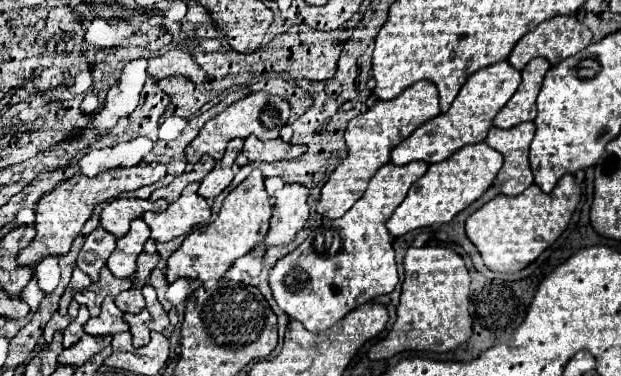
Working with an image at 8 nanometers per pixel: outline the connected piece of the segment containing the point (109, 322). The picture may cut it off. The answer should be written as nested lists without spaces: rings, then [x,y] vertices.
[[[106,296],[102,302],[102,312],[96,318],[90,318],[84,324],[84,330],[92,336],[104,336],[104,334],[118,334],[118,332],[126,332],[128,324],[122,318],[122,312],[116,308],[114,298]]]

